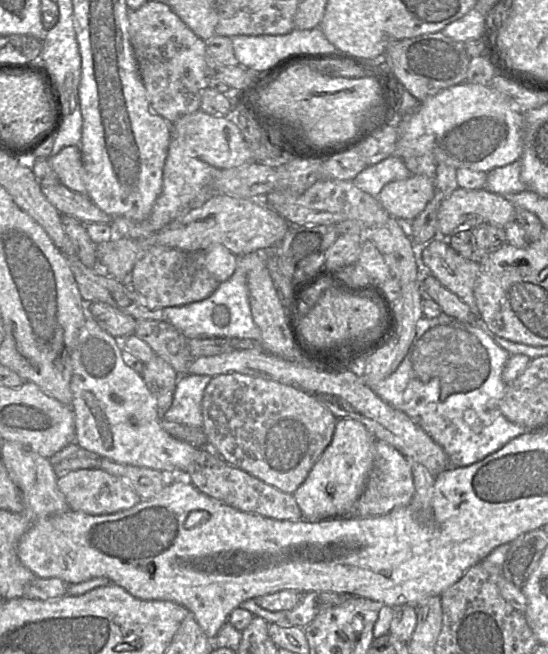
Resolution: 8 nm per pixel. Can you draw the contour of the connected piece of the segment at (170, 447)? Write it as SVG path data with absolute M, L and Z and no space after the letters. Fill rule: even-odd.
M92 319L85 320L77 344L71 355L73 396L71 409L75 422L75 443L85 451L116 463L145 467L159 471L188 473L201 455L201 447L179 440L166 432L161 425L155 396L147 388L141 374L127 366L122 358L122 344Z

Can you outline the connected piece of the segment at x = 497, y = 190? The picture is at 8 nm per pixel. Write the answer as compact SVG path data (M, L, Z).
M520 160L494 168L487 172L484 189L509 200L511 195L528 189L527 185L521 180L521 170L522 163Z

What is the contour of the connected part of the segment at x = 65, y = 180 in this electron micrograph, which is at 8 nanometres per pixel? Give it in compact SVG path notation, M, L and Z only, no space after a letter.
M78 145L64 147L56 155L49 156L48 161L60 183L74 192L87 195L83 161Z

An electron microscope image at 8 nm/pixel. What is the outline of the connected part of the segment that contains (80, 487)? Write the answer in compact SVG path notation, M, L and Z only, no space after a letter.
M101 469L71 470L58 477L57 486L64 494L70 509L91 515L124 511L142 500L126 480Z

